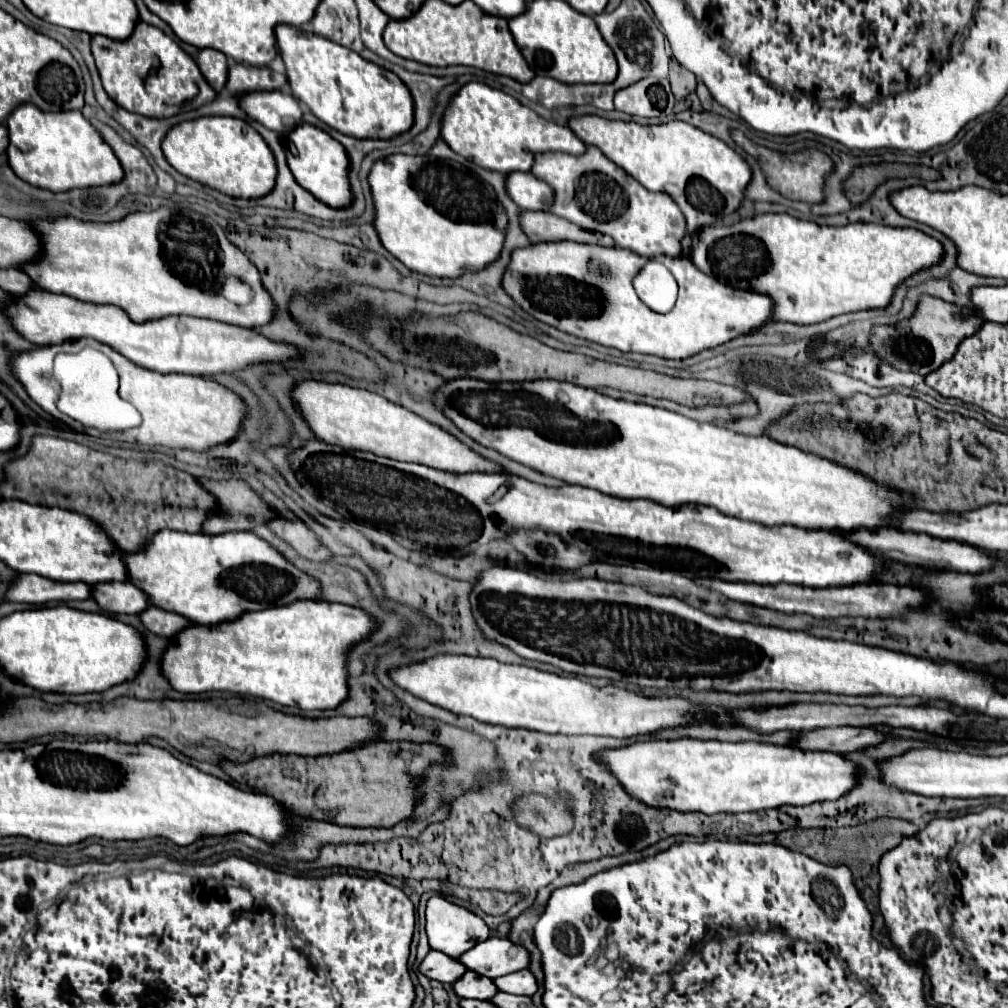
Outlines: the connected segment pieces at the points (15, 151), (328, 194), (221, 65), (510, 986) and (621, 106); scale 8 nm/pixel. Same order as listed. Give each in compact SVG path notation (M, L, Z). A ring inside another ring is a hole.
M22 103L8 117L6 125L10 131L10 145L6 149L10 167L30 185L48 191L70 191L74 187L118 183L124 177L118 157L80 111L44 113L36 105Z
M302 123L294 131L290 131L288 139L298 149L298 157L288 153L288 165L296 181L304 189L308 189L316 199L324 201L326 205L334 209L350 207L350 203L354 201L354 195L350 189L350 179L348 179L350 159L346 157L346 149L342 149L342 145L336 139L332 139L326 131L308 123Z
M202 49L196 55L196 63L206 77L206 81L220 93L226 85L226 73L228 73L228 63L226 57L216 51L216 49Z
M522 969L518 973L510 973L506 977L498 977L498 979L494 979L494 985L498 987L498 991L512 993L512 995L532 997L536 993L536 979L532 977L532 973L528 969Z
M656 77L642 79L626 89L620 89L614 97L614 105L618 111L624 111L628 115L638 115L638 117L660 117L662 111L652 105L650 99L650 89L658 89L660 81Z

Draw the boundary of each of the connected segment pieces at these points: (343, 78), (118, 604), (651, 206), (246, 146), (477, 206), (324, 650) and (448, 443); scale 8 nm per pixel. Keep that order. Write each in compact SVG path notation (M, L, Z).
M278 25L276 39L278 39L280 55L286 63L286 75L294 97L298 97L304 105L308 105L310 111L332 129L358 139L392 139L400 133L406 133L414 125L412 95L392 71L386 71L362 59L358 53L354 53L348 47L342 47L330 39L324 39L320 35L314 35L310 31L302 31L296 27Z
M130 581L100 583L94 589L94 599L110 613L142 613L152 607L150 597Z
M588 147L584 155L568 153L540 153L532 173L552 185L556 201L552 213L588 229L610 235L618 247L630 249L642 257L682 253L682 239L686 235L686 219L672 197L666 193L654 193L642 187L622 167L612 163L598 147Z
M198 117L176 125L162 143L164 155L182 175L230 197L258 199L274 187L278 169L262 135L238 117Z
M390 155L372 167L368 181L376 203L374 227L380 235L380 241L410 271L430 277L454 279L464 273L482 271L488 263L500 257L500 251L504 247L504 235L508 229L506 209L496 199L492 185L484 183L464 165L456 161L442 161L432 155Z
M296 601L292 605L274 607L256 613L244 613L240 619L232 623L220 625L192 625L186 627L176 639L170 643L168 651L162 659L164 675L170 679L172 687L182 693L206 693L206 691L230 691L234 695L260 697L268 701L276 701L286 707L300 707L304 711L314 709L336 709L348 697L348 653L354 645L368 639L374 631L378 631L378 621L368 615L364 609L328 603L328 601Z
M302 381L294 389L304 419L318 439L338 445L346 451L370 451L378 457L388 457L406 463L420 463L448 473L508 473L502 465L478 455L468 445L446 433L442 427L418 417L416 413L390 403L378 393L354 389L348 385L332 385L322 381Z

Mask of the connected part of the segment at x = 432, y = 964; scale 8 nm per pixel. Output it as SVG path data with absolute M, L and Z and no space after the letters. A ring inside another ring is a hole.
M430 951L424 957L424 961L420 963L418 971L422 975L426 975L428 979L434 979L434 981L440 981L440 983L450 983L450 985L466 973L464 965L460 965L456 959L446 957L444 953L438 953L438 951Z

